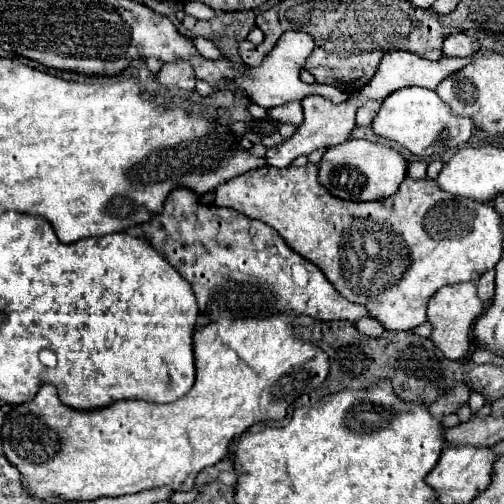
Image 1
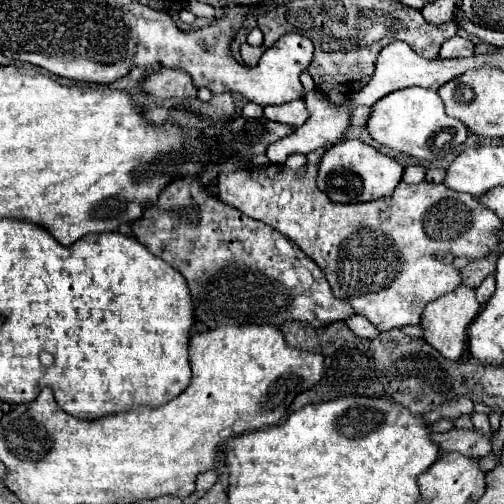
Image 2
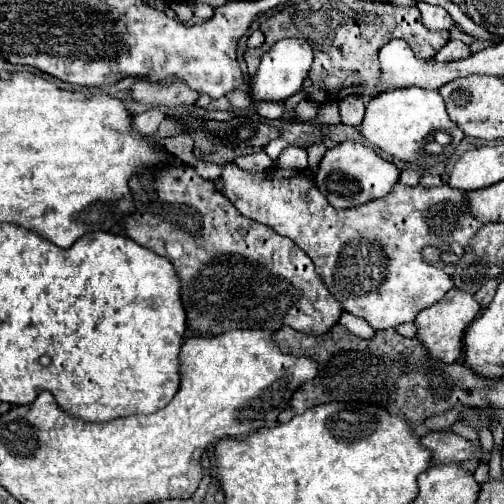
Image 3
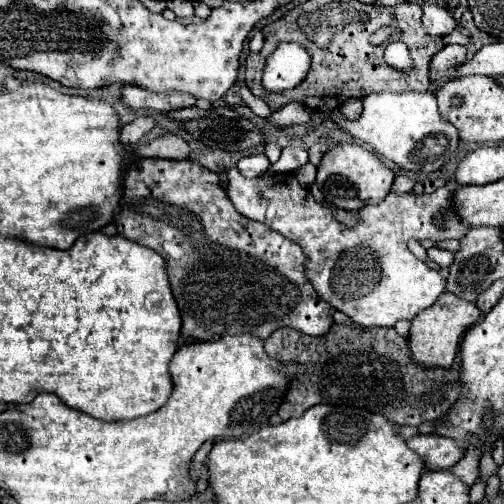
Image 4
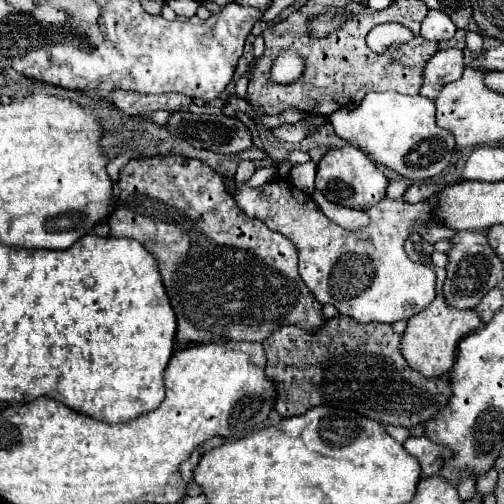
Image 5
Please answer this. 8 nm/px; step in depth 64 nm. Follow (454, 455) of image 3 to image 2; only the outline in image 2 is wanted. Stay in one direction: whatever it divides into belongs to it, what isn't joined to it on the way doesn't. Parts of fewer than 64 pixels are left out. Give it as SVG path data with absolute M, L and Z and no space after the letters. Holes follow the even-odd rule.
M452 428L452 430L442 432L442 434L432 434L430 440L434 444L438 444L442 454L458 452L458 454L464 454L464 456L474 458L474 460L486 458L492 450L492 440L478 434L476 430L456 430L456 428Z

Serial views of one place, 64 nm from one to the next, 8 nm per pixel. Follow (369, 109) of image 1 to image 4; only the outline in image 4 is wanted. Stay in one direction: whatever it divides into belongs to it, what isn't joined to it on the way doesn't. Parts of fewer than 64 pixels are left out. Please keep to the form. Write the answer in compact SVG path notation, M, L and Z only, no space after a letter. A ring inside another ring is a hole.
M358 98L346 100L346 102L340 106L340 112L342 112L344 116L348 116L348 118L360 116L360 112L362 112L362 100L358 100Z

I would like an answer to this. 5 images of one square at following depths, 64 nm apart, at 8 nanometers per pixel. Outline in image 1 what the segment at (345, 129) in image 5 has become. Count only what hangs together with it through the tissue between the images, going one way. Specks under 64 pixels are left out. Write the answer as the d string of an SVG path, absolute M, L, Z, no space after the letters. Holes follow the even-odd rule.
M418 86L402 88L386 96L382 100L378 114L372 120L372 132L376 136L392 140L420 158L432 158L434 154L446 148L458 148L460 144L468 142L472 130L474 130L472 120L452 116L452 112L448 112L448 106L440 100L440 96L434 90Z

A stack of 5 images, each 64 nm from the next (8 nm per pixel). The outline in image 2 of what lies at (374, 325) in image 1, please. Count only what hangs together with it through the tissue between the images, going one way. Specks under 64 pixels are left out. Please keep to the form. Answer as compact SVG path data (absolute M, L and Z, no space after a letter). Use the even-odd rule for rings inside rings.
M352 314L352 316L346 318L344 322L346 322L348 328L350 328L356 336L360 336L360 338L370 338L370 340L372 340L372 338L378 336L378 328L372 326L372 322L366 320L366 318L360 316L360 314Z

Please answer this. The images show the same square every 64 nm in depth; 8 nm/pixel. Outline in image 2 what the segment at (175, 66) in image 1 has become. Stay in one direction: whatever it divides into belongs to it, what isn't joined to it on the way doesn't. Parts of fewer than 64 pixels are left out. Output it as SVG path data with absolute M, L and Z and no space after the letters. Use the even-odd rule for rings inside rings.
M162 68L156 74L148 74L140 82L140 86L146 94L150 94L158 102L164 102L170 98L174 98L174 100L196 98L196 88L192 84L192 78L180 70Z

